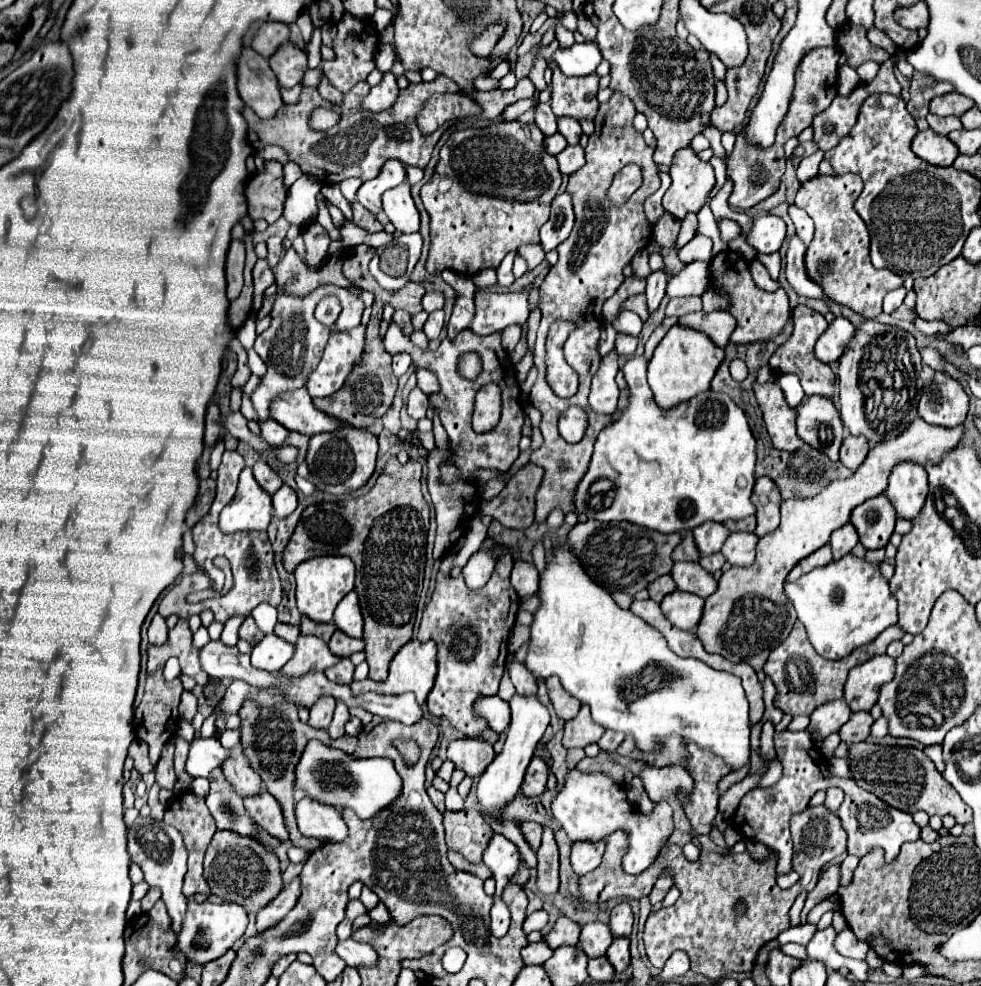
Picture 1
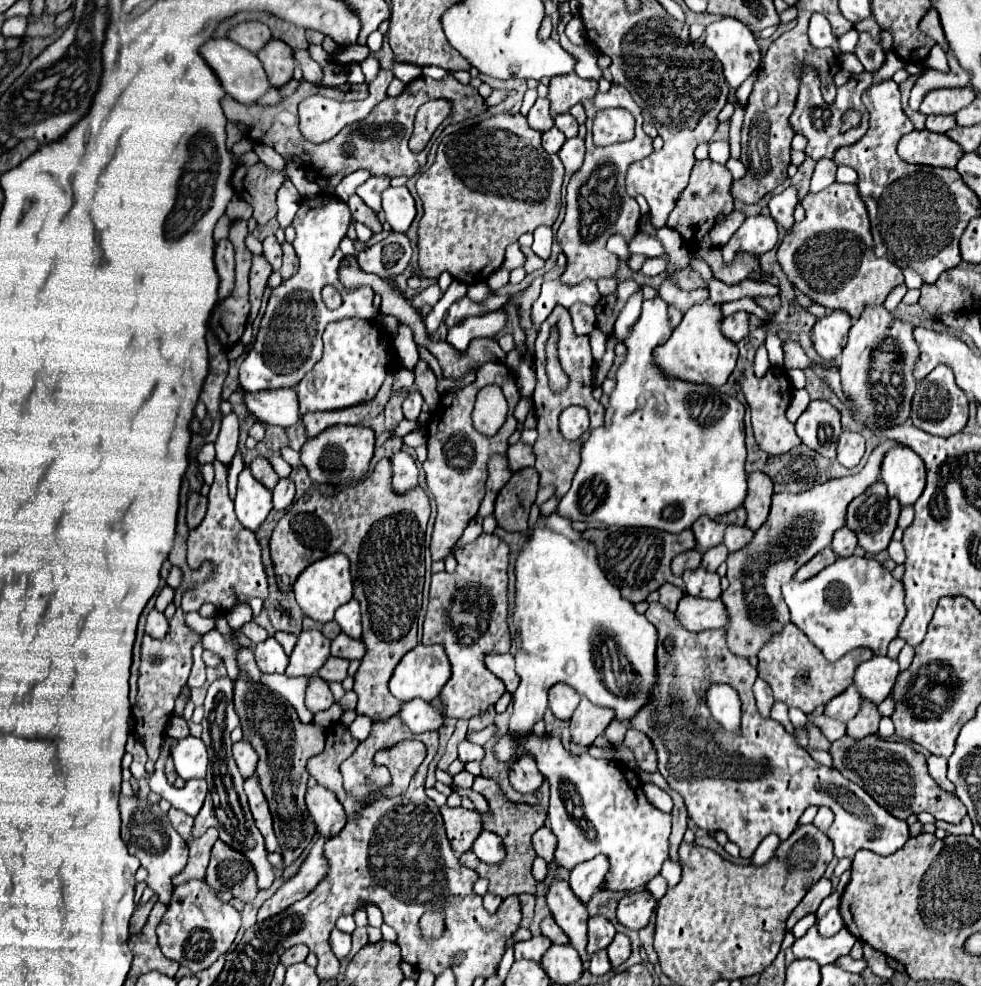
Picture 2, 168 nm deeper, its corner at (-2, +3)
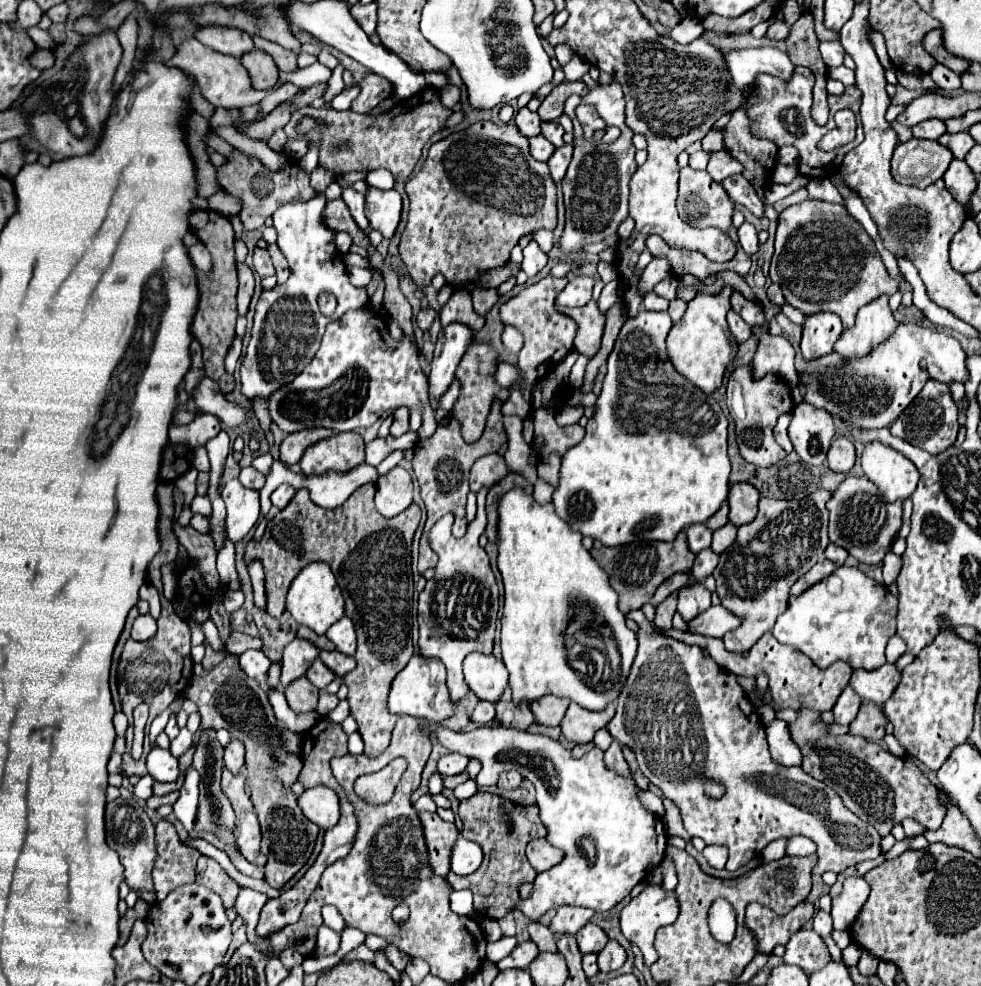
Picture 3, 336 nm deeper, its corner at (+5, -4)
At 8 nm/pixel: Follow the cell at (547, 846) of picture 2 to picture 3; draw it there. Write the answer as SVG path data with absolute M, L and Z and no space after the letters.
M533 839L527 845L527 859L537 873L551 869L561 857L563 857L563 851L549 845L547 839Z

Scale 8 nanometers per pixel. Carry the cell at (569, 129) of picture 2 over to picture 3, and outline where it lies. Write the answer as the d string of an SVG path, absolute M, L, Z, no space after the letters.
M543 121L543 123L541 123L541 133L543 133L555 147L561 147L561 145L563 145L563 127L559 125L559 121Z

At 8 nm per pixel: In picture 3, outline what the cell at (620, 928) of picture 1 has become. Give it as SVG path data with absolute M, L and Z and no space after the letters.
M649 885L645 887L637 897L633 897L619 915L619 923L621 923L621 933L635 943L643 957L645 957L645 965L653 965L657 961L657 951L653 947L653 939L655 939L655 931L663 925L671 925L677 919L679 913L679 903L675 899L673 891L663 891L661 885Z

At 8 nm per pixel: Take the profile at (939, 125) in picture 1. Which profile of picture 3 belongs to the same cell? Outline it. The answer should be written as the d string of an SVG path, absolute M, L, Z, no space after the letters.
M927 119L927 121L921 121L919 125L913 127L913 137L939 139L945 131L947 131L947 127L945 127L945 123L941 119Z

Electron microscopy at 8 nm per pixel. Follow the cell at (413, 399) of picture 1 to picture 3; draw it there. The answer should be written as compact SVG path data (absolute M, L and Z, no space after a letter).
M399 407L393 413L393 425L391 425L391 435L399 437L403 433L409 431L409 409L407 407Z

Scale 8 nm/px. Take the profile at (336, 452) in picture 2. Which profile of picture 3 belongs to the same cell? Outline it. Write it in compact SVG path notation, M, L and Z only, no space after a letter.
M337 433L311 445L299 465L303 475L323 475L327 471L351 471L365 461L365 441L359 433Z

